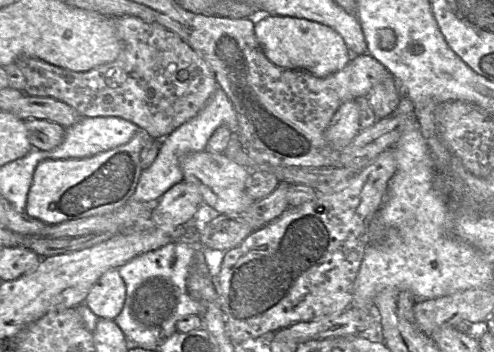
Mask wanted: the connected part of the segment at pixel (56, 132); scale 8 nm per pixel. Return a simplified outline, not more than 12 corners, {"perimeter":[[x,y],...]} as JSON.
{"perimeter":[[27,119],[33,149],[50,151],[64,140],[66,129],[40,119]]}

